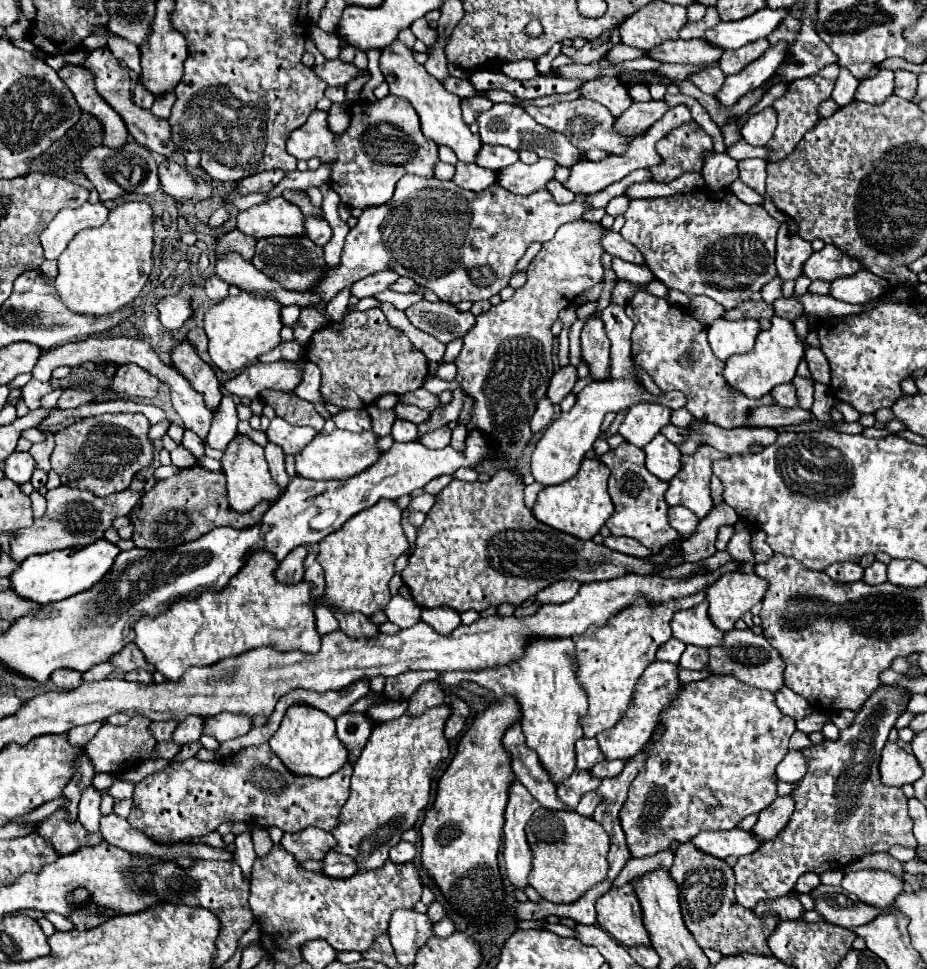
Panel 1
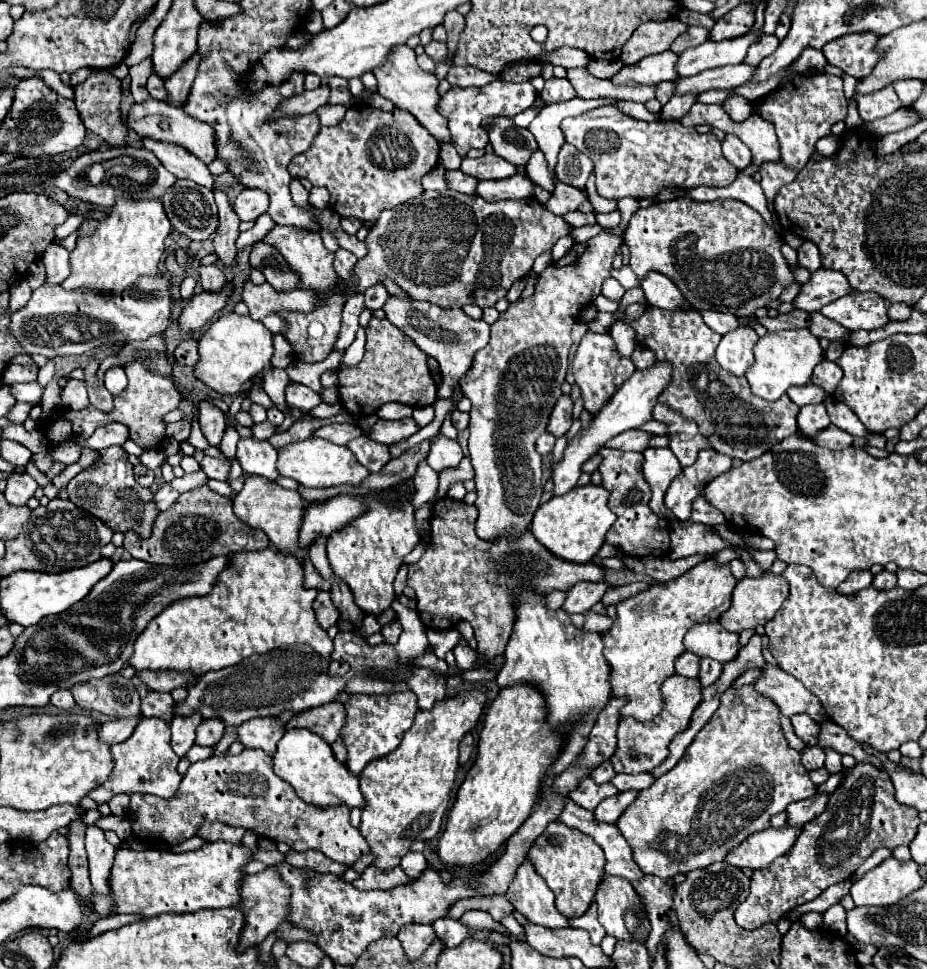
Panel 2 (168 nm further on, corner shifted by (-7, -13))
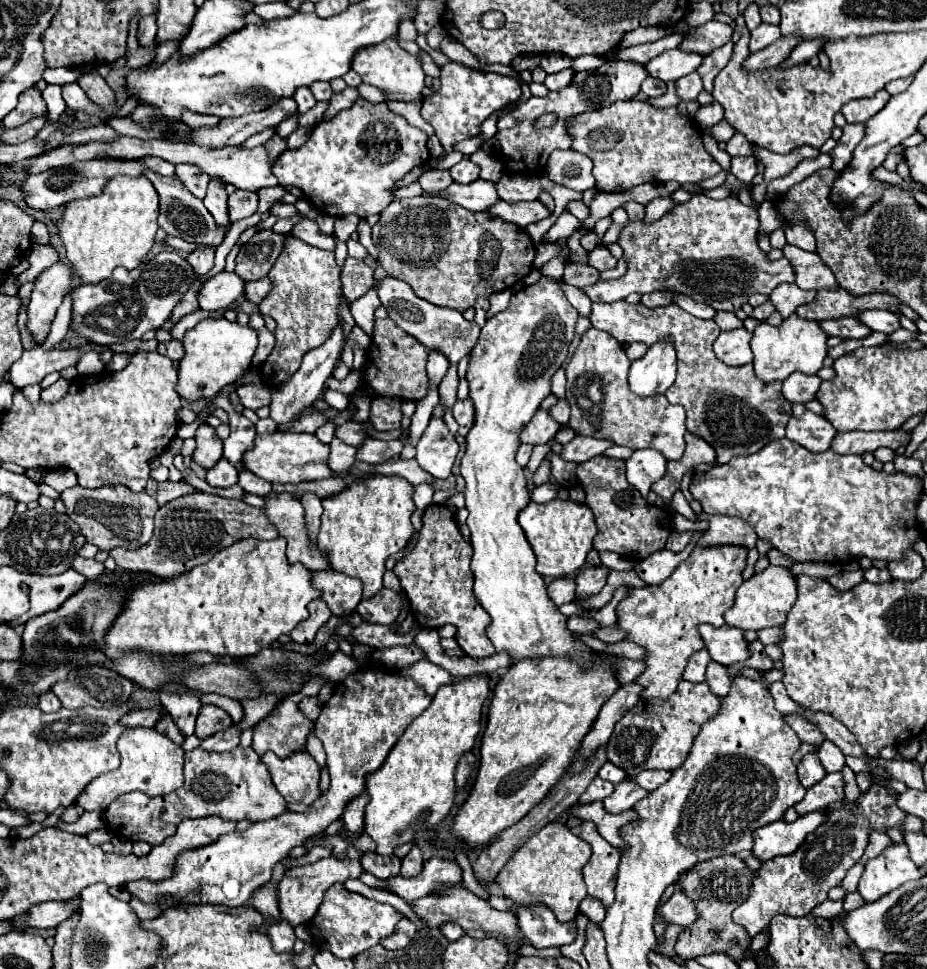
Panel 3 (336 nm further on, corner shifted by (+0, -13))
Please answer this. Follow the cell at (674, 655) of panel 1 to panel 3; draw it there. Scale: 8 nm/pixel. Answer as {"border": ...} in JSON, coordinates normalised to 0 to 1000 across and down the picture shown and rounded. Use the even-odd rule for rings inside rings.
{"border":[[[753,671],[751,675],[746,675],[746,679],[742,679],[742,687],[740,687],[736,700],[744,702],[744,704],[759,704],[759,691],[762,691],[764,683],[766,683],[764,673]]]}

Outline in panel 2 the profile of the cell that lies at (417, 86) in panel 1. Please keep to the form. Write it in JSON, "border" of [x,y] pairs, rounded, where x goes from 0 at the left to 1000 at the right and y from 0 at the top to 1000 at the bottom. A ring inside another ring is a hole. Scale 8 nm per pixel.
{"border":[[[439,45],[426,47],[422,52],[422,56],[417,58],[417,64],[407,68],[402,72],[402,76],[409,85],[407,95],[411,99],[422,103],[428,111],[443,116],[454,126],[454,130],[458,130],[476,149],[487,149],[487,140],[482,138],[482,124],[471,116],[471,103],[474,103],[471,87],[474,87],[474,83],[469,80],[469,76],[454,72],[454,68],[448,62],[448,54]]]}

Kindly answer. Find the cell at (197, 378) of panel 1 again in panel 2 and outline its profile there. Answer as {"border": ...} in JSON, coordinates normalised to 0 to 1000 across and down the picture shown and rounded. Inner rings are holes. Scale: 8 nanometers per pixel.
{"border":[[[219,413],[215,417],[215,440],[217,440],[223,456],[228,460],[236,460],[241,444],[245,442],[243,440],[243,427],[236,421],[232,421],[228,415]]]}

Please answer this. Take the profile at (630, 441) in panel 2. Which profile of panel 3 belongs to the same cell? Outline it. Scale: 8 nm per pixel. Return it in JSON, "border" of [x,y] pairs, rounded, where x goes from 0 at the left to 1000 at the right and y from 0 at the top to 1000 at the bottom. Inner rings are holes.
{"border":[[[621,450],[617,456],[608,458],[606,473],[628,479],[628,477],[649,469],[658,460],[662,460],[660,454],[647,454],[647,452],[636,452],[636,450]]]}

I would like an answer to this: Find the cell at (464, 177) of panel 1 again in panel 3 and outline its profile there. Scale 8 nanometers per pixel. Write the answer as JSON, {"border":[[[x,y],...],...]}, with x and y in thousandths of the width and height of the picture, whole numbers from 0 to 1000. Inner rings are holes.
{"border":[[[460,175],[451,184],[451,188],[457,194],[457,198],[475,198],[488,190],[488,182],[485,175]]]}

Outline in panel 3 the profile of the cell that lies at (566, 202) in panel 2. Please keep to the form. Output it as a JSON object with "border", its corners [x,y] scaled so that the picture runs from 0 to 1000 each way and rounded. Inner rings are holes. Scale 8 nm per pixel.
{"border":[[[565,206],[559,211],[548,211],[548,208],[537,208],[533,213],[526,215],[526,219],[531,223],[539,223],[546,229],[552,229],[561,235],[567,235],[574,229],[587,227],[591,225],[595,219],[591,217],[589,211],[585,211],[583,206]]]}

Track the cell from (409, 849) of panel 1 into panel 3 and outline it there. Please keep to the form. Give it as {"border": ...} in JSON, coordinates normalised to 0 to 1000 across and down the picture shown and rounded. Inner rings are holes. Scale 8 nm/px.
{"border":[[[444,873],[444,877],[440,879],[440,883],[434,885],[431,902],[436,902],[438,906],[442,906],[442,904],[453,902],[453,898],[455,898],[455,881],[453,881],[453,875],[451,873]]]}

